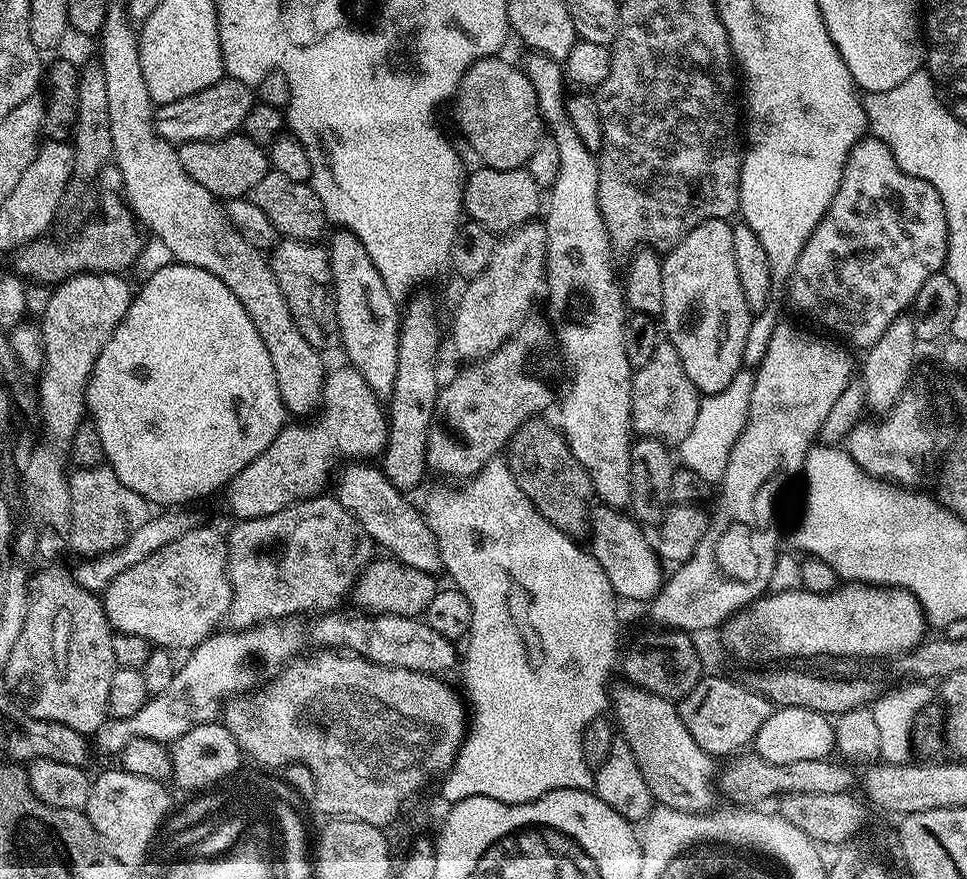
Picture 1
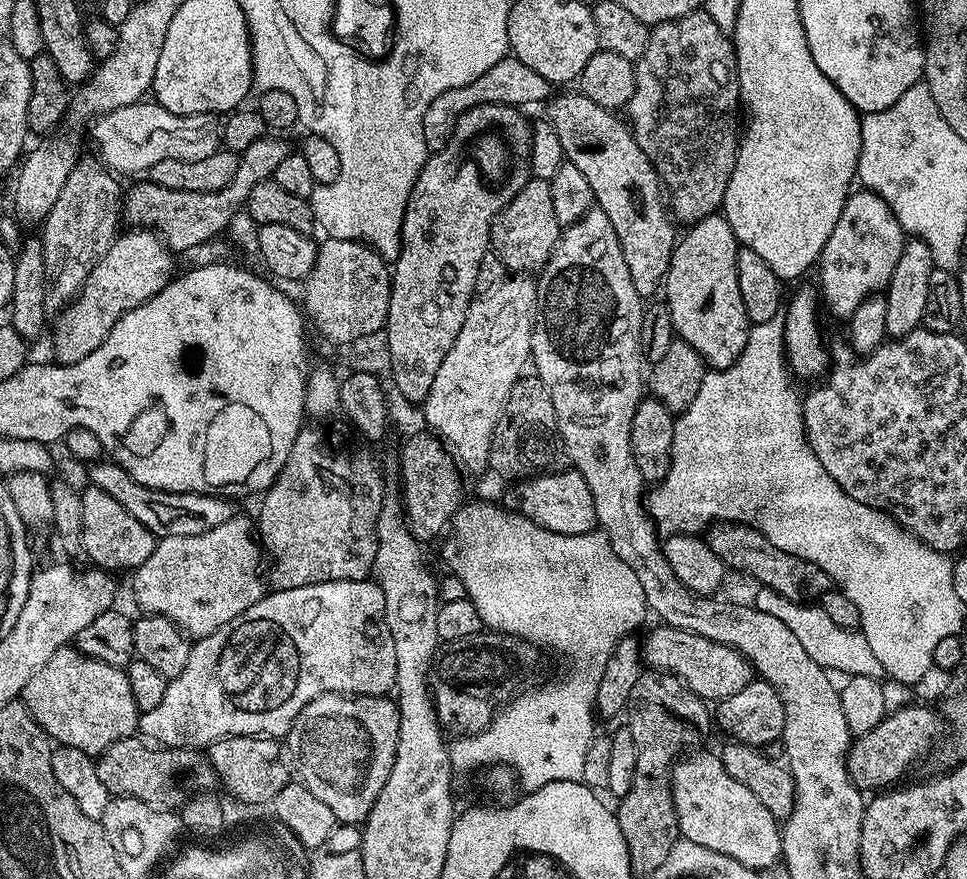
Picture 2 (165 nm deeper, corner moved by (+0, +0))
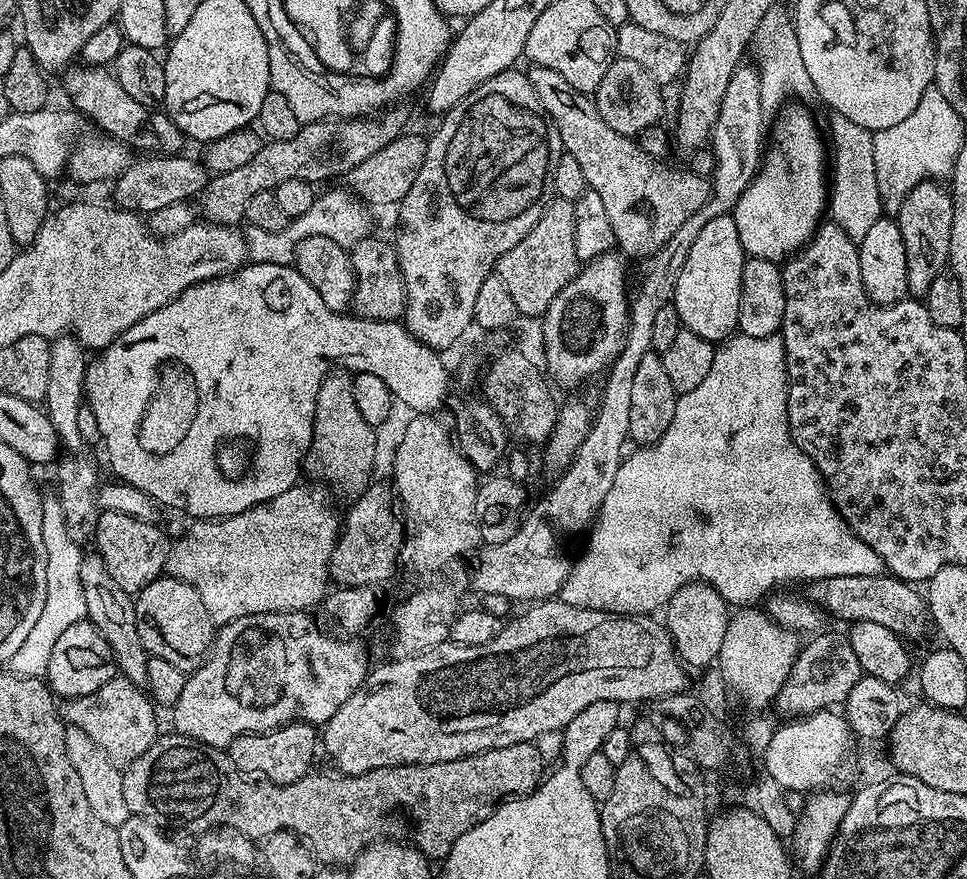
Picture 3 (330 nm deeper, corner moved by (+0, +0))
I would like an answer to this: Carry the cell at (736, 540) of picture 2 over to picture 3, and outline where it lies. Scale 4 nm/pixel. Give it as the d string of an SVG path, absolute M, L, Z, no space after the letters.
M846 574L834 578L813 580L807 585L806 595L818 607L823 608L829 617L836 620L846 620L849 625L860 622L878 622L886 626L894 634L909 638L909 636L924 636L930 632L930 617L928 601L922 595L919 587L913 586L907 580L899 580L891 574L871 576L870 574Z

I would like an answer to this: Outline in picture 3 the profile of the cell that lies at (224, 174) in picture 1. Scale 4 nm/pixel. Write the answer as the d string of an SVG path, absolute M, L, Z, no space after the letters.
M152 154L147 158L136 158L115 177L116 200L119 207L137 214L162 210L162 206L174 206L174 202L188 202L199 197L208 185L210 173L199 159L191 160L188 154L166 156Z

